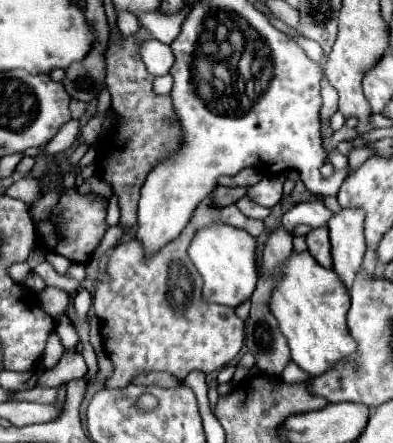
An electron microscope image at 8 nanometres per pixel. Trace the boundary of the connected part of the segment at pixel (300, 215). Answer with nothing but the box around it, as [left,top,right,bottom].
[283,197,333,231]

